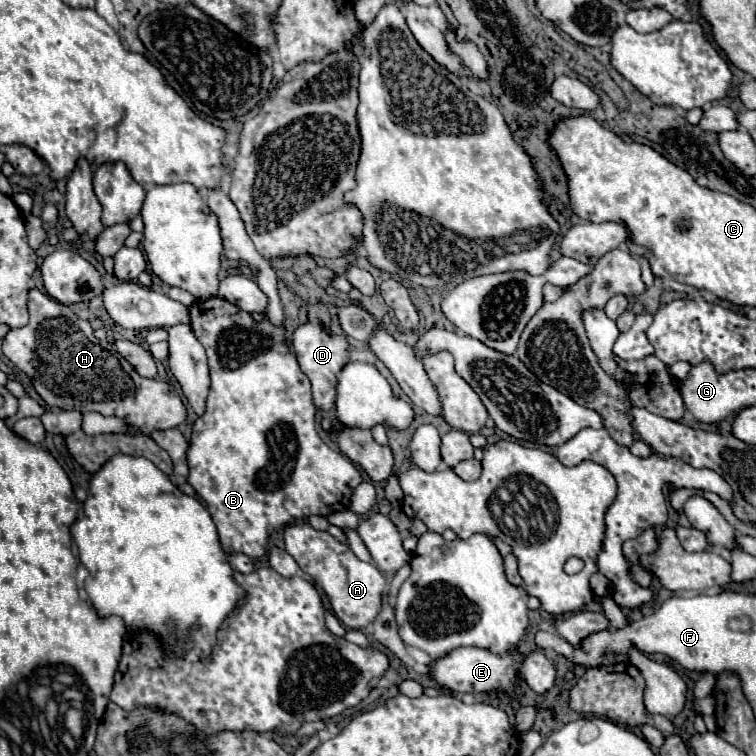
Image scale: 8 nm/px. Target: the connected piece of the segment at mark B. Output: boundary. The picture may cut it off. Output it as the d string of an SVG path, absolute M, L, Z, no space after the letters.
M219 296L207 298L207 300L197 300L193 306L189 306L189 318L191 318L191 330L193 330L195 338L199 338L199 342L203 344L203 348L207 352L211 386L209 386L209 396L207 396L207 412L205 412L205 416L199 416L195 426L193 426L193 436L191 436L191 444L189 444L189 452L187 452L187 460L189 460L189 480L187 482L195 488L197 496L203 498L205 508L209 510L209 514L217 526L223 550L227 554L243 552L251 558L261 558L267 554L267 538L277 526L283 528L289 522L303 520L303 518L313 516L313 514L329 516L333 512L345 510L345 504L343 504L345 494L343 492L353 492L357 488L357 484L363 482L363 478L361 478L361 472L355 468L355 464L347 456L343 456L337 450L331 450L319 438L319 434L315 430L317 410L313 406L311 384L309 384L309 378L301 372L297 358L293 356L293 352L289 350L289 346L285 342L285 326L271 324L267 316L263 316L263 320L257 322L257 320L253 320L253 316L249 312L241 312L241 308L237 308L235 304L229 304L229 300L221 300Z

